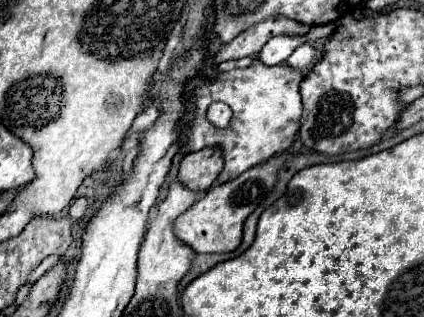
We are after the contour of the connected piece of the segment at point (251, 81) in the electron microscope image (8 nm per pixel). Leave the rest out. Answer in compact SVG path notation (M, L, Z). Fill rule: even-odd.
M254 59L246 69L232 69L220 73L214 81L208 81L194 91L194 117L190 121L190 129L184 135L184 153L186 149L204 149L204 147L222 147L224 149L224 169L218 177L218 183L226 183L236 175L248 171L250 167L268 161L270 157L286 151L294 135L300 129L302 117L302 101L298 93L298 85L302 81L302 73L292 69L286 63L280 65L264 65ZM212 101L222 101L232 109L232 119L226 129L216 129L206 121L206 109Z

